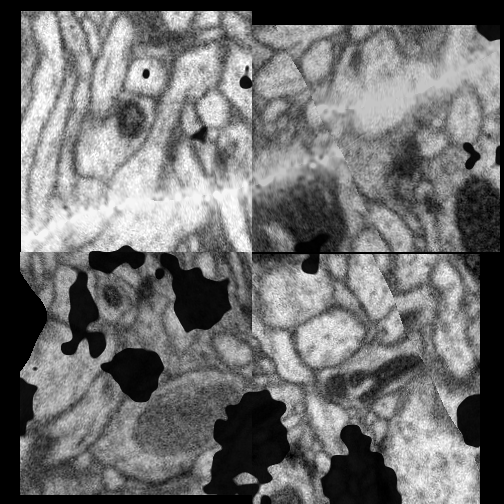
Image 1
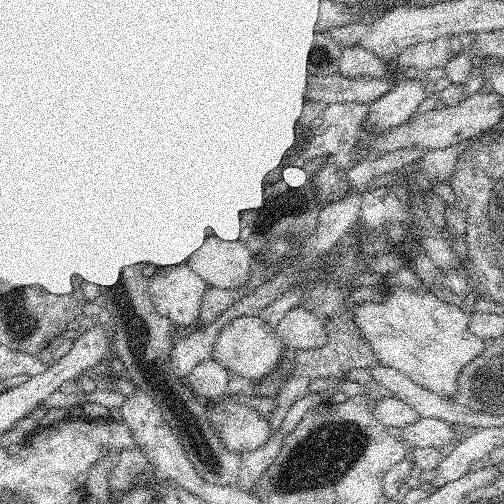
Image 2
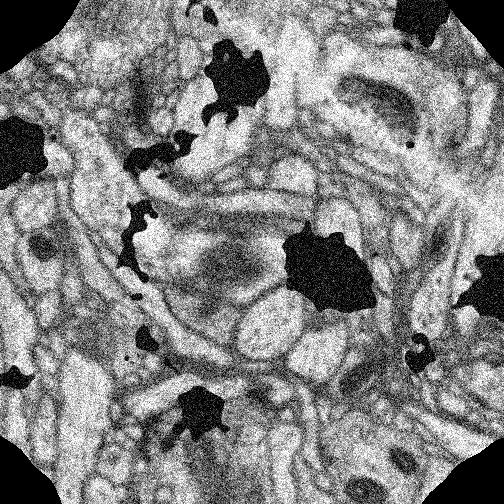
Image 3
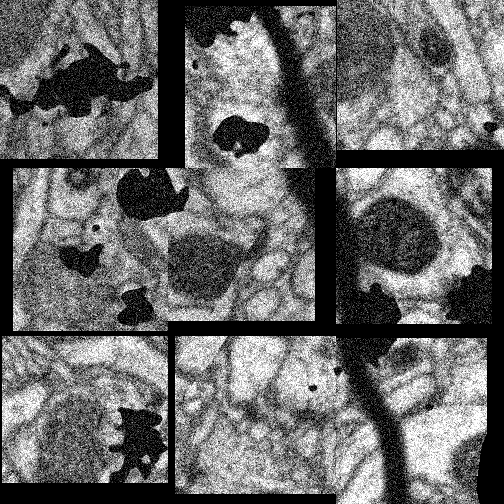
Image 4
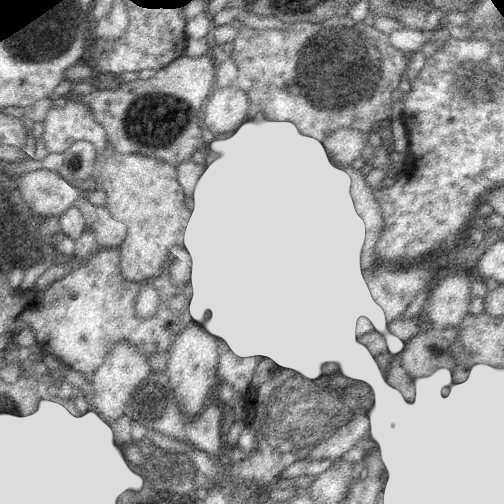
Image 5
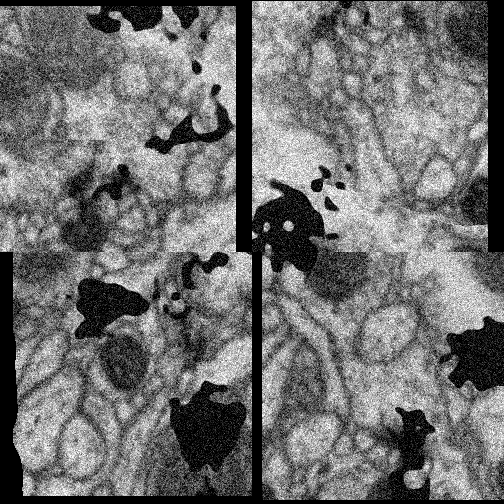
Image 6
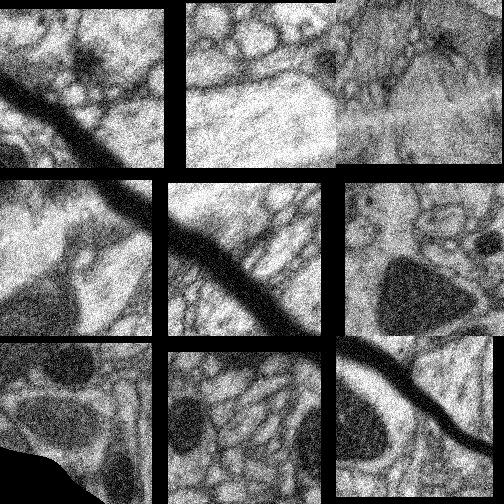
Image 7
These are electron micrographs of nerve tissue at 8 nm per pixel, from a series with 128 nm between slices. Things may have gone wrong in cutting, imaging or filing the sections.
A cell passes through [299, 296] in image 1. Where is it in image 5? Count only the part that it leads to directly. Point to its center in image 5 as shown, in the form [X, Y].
[191, 368]

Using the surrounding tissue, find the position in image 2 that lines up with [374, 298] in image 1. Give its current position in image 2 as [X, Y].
[237, 347]

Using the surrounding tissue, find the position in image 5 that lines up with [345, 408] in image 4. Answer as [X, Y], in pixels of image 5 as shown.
[35, 289]

